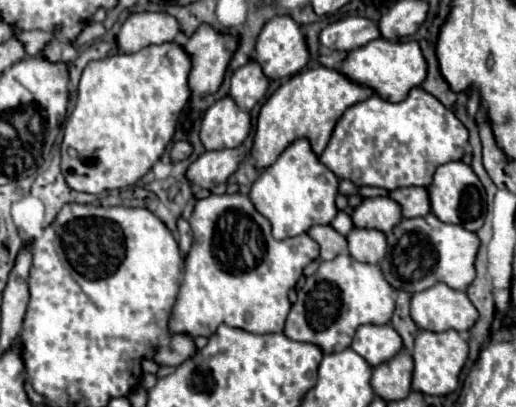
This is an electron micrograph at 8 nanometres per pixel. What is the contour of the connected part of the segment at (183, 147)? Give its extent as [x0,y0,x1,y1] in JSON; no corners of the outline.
[170,142,192,162]

